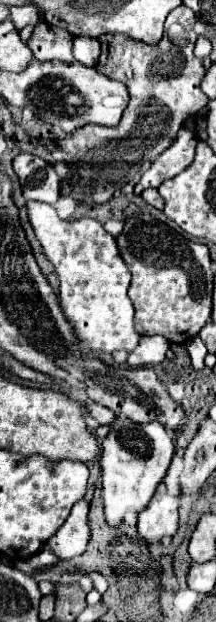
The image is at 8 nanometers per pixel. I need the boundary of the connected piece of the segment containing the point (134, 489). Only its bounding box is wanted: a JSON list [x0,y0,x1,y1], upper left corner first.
[102,416,174,526]

